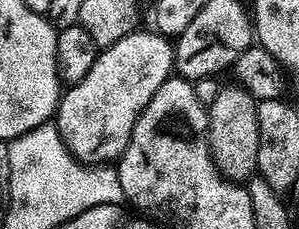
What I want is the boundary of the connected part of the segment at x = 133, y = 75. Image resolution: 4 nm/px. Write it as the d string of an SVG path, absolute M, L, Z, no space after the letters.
M136 31L117 39L102 50L89 75L74 82L59 98L53 124L59 128L65 147L84 165L107 165L118 162L133 135L139 112L149 99L172 76L175 50L172 42L158 31Z

